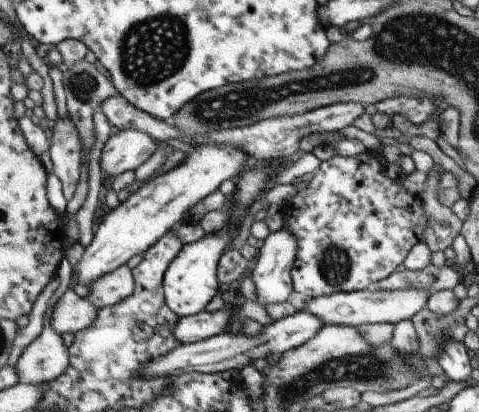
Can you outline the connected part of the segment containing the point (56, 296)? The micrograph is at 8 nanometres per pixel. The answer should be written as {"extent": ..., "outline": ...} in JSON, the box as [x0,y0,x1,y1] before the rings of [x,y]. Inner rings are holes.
{"extent":[16,258,71,384],"outline":[[[63,258],[59,268],[57,268],[57,277],[59,278],[59,284],[57,288],[52,292],[46,303],[46,309],[42,314],[41,328],[42,332],[40,335],[31,342],[20,355],[16,367],[19,372],[19,380],[23,384],[40,384],[55,381],[59,378],[68,368],[71,361],[71,353],[69,352],[70,347],[67,348],[67,344],[63,342],[60,334],[57,334],[56,330],[51,328],[51,316],[54,311],[54,306],[57,301],[64,295],[69,289],[68,281],[71,276],[71,267],[67,260]],[[45,321],[45,323],[43,323]]]}

